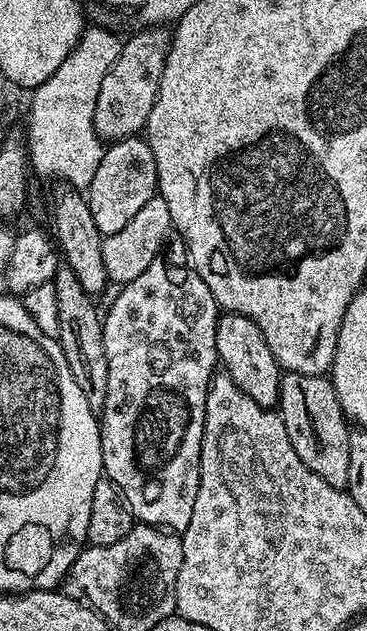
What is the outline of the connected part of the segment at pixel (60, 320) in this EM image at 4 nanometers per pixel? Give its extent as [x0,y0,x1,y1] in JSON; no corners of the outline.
[53,264,109,411]

